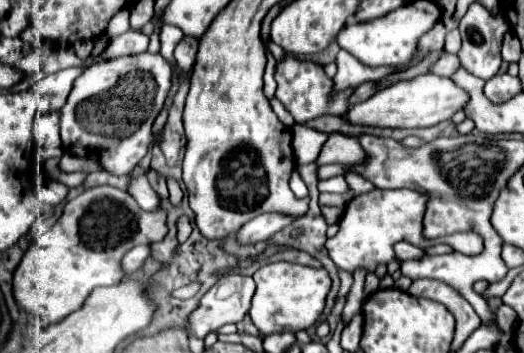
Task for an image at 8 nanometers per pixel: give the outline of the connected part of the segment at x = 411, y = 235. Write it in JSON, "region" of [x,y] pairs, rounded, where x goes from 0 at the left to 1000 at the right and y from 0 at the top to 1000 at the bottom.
{"region":[[[714,533],[710,541],[674,558],[662,575],[658,603],[647,620],[647,660],[635,677],[624,677],[628,728],[647,762],[658,762],[674,773],[681,756],[693,756],[700,768],[716,768],[723,745],[742,745],[754,734],[750,694],[761,683],[777,683],[792,700],[815,705],[834,688],[849,688],[865,700],[865,711],[876,711],[884,722],[910,722],[914,700],[922,700],[922,677],[906,660],[868,660],[853,671],[834,677],[811,677],[807,671],[807,603],[811,603],[815,552],[803,552],[796,541],[765,533],[750,538],[727,538]]]}

